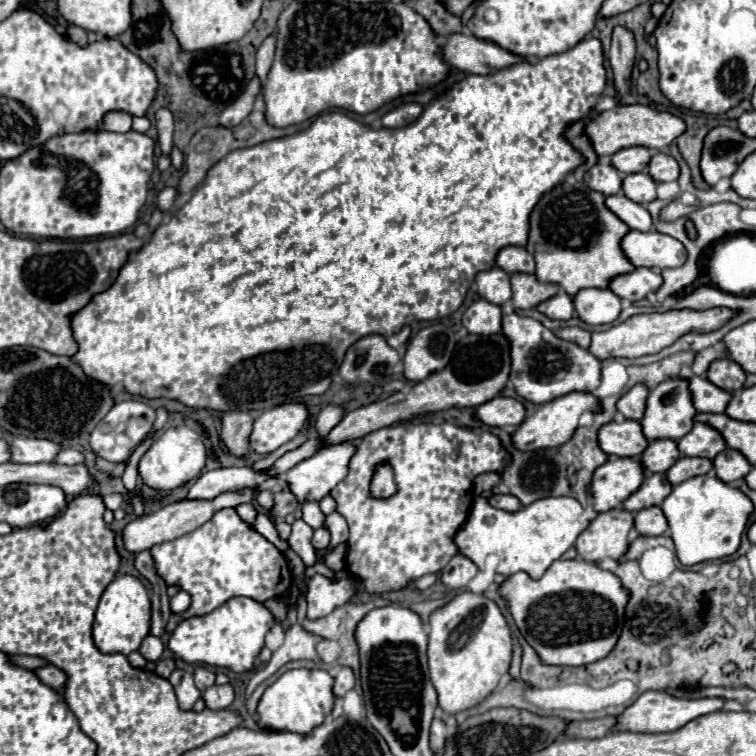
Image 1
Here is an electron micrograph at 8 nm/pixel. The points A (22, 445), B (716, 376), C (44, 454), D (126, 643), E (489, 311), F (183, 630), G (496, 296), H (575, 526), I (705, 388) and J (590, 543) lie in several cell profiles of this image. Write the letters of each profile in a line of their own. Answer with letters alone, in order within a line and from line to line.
A C
B
D
E
F
G
H
I
J

